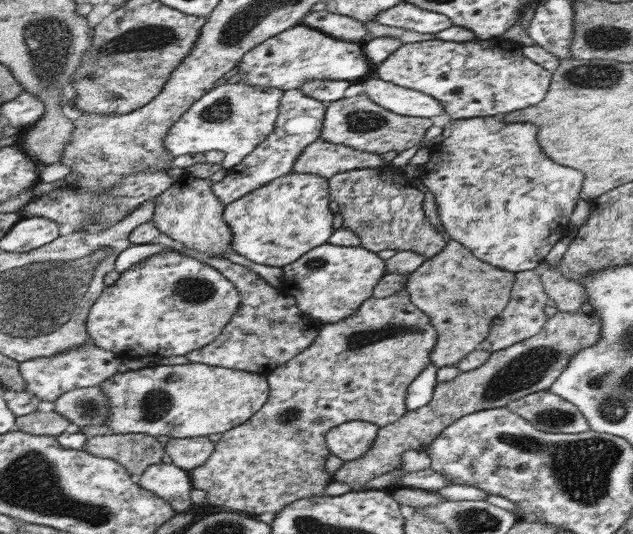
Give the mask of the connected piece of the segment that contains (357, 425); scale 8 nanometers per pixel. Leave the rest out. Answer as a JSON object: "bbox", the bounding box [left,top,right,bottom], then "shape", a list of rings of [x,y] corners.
{"bbox":[326,421,378,461],"shape":[[[349,421],[331,428],[326,433],[326,441],[331,454],[342,461],[361,457],[373,447],[378,426],[365,421]]]}

